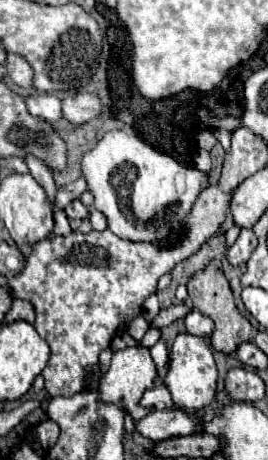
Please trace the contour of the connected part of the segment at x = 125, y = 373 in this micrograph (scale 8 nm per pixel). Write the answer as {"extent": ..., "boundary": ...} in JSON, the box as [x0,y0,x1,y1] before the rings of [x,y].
{"extent":[98,345,158,423],"boundary":[[[134,345],[134,347],[126,347],[122,351],[114,351],[112,353],[112,361],[108,371],[100,377],[98,383],[98,401],[100,403],[108,403],[108,405],[116,405],[120,407],[124,413],[128,413],[132,417],[134,423],[138,423],[142,417],[146,417],[148,413],[156,411],[154,407],[142,407],[140,399],[144,395],[144,391],[154,387],[154,379],[156,379],[158,371],[156,371],[156,363],[150,357],[148,347],[144,345]]]}

